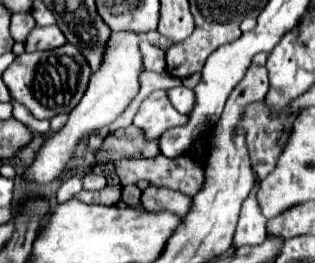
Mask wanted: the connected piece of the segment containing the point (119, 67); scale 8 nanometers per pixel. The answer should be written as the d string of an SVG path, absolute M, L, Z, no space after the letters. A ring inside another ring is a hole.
M113 32L109 42L107 42L107 52L105 52L105 58L101 62L101 68L97 70L97 74L91 76L85 96L69 114L67 126L63 126L55 136L51 136L39 148L35 162L31 164L31 168L27 172L27 178L37 182L37 184L47 184L51 180L57 180L65 172L67 162L73 158L77 144L83 138L91 136L97 128L111 124L125 110L129 100L139 90L141 68L143 68L143 62L141 62L141 54L139 54L139 34L135 34L135 32Z

